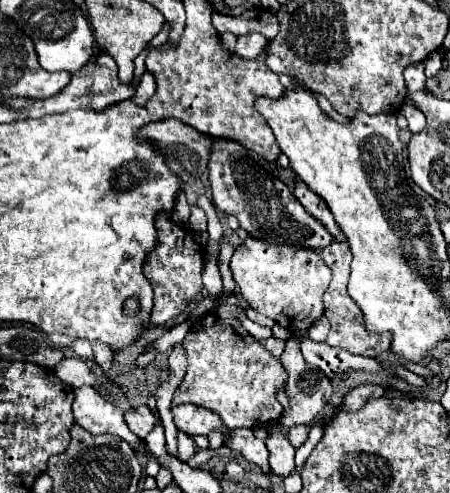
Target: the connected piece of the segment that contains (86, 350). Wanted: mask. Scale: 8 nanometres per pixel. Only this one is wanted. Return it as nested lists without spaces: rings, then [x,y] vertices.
[[[76,340],[72,344],[72,352],[76,358],[82,358],[82,360],[92,360],[94,362],[94,352],[92,352],[92,344],[88,344],[86,340]]]

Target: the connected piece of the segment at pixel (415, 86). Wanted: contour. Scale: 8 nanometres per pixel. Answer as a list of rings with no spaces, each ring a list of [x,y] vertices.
[[[422,62],[410,64],[410,66],[404,70],[404,78],[406,78],[406,88],[408,88],[408,92],[418,92],[418,90],[424,90],[424,88],[426,88],[424,64],[422,64]]]

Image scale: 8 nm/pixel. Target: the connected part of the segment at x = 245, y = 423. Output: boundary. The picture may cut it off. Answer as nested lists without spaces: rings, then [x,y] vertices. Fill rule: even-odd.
[[[230,292],[226,300],[218,302],[214,310],[208,314],[222,314],[222,328],[200,328],[200,330],[190,330],[190,340],[186,340],[186,350],[188,350],[188,372],[178,386],[174,394],[174,406],[176,404],[200,404],[206,406],[212,412],[218,412],[228,428],[252,428],[252,426],[268,426],[280,420],[282,416],[282,406],[276,398],[280,390],[286,390],[286,380],[288,374],[278,358],[274,358],[256,338],[252,338],[240,320],[236,318],[234,310],[240,308],[240,296],[236,292]]]

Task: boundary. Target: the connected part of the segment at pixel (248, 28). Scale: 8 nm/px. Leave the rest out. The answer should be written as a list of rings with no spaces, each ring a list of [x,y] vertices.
[[[252,8],[252,10],[244,10],[240,14],[214,10],[212,26],[220,34],[232,32],[236,36],[242,36],[248,32],[260,32],[266,36],[266,40],[272,40],[278,34],[278,18],[274,14],[270,14],[266,8]]]

